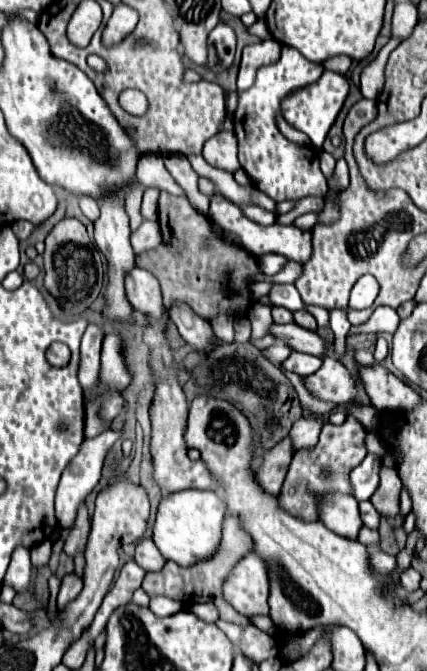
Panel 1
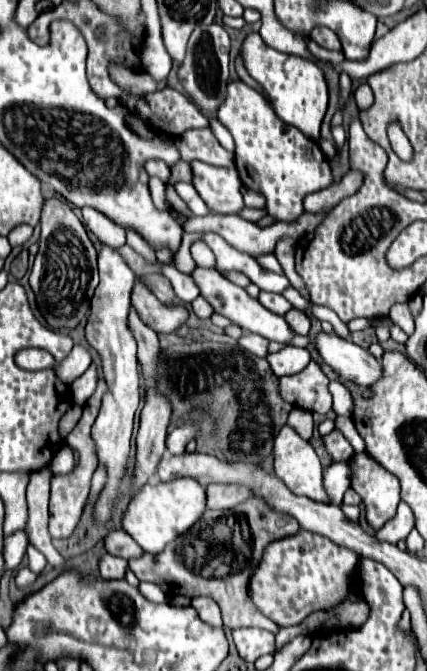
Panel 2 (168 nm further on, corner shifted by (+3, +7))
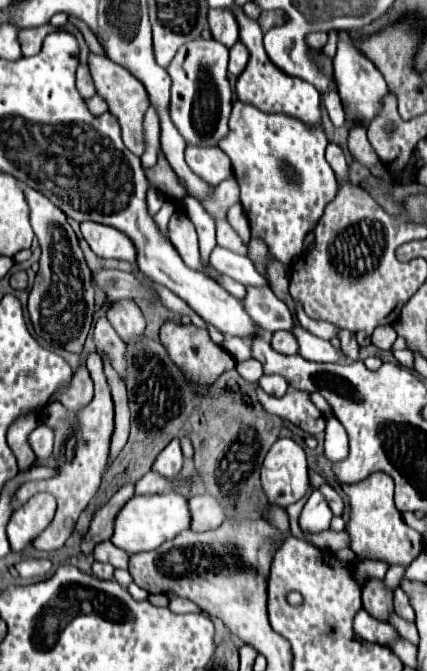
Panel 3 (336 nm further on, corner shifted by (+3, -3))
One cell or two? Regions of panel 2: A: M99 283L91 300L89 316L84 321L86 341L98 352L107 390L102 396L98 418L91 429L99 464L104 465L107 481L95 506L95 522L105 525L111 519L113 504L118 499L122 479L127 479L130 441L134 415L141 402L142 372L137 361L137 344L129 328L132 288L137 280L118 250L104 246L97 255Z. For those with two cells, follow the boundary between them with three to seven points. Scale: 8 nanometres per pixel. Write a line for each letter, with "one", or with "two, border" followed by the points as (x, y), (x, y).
A: one

